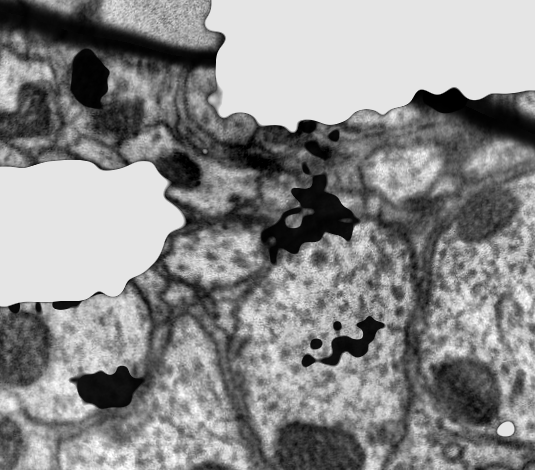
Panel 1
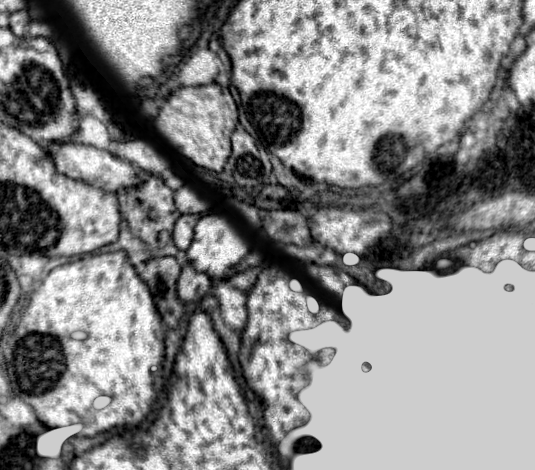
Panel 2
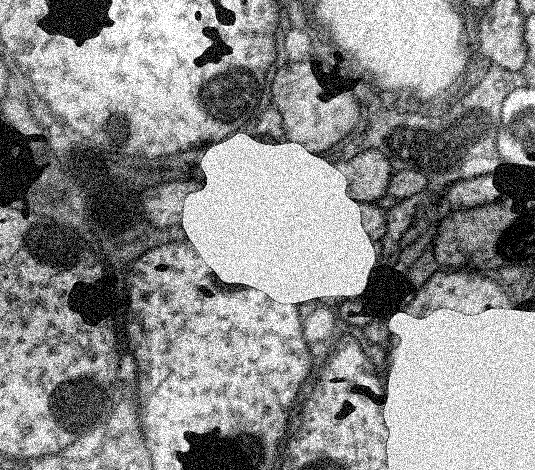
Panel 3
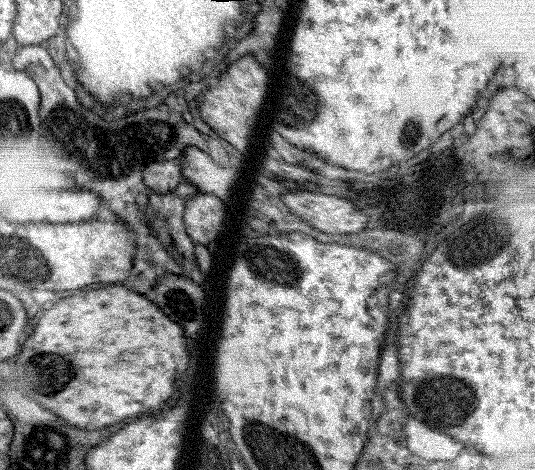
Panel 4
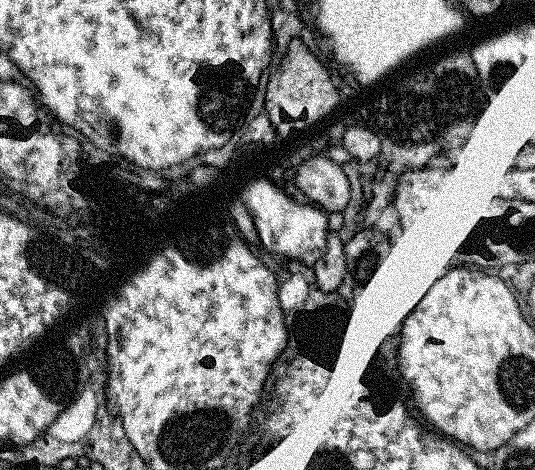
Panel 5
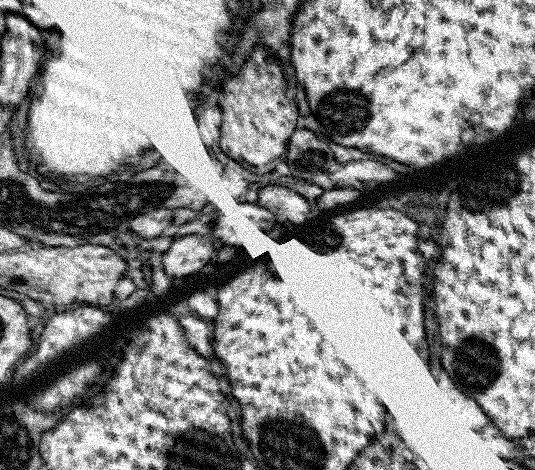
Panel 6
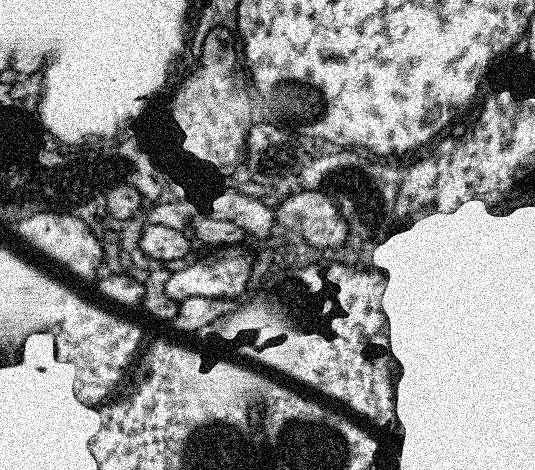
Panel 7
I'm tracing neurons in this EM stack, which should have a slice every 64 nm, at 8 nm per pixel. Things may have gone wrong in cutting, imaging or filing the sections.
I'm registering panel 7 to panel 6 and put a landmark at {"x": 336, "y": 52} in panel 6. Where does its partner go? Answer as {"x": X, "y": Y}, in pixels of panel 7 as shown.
{"x": 276, "y": 36}

